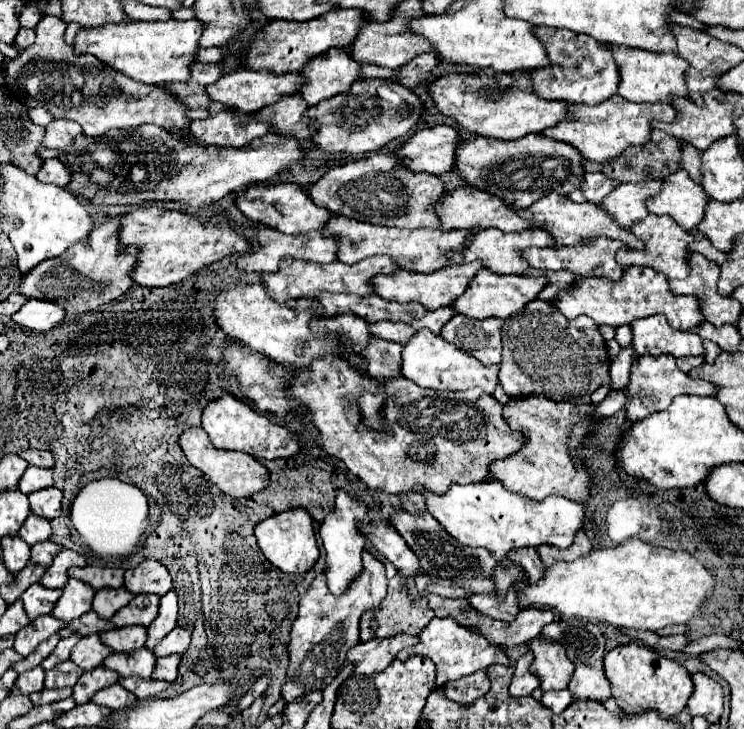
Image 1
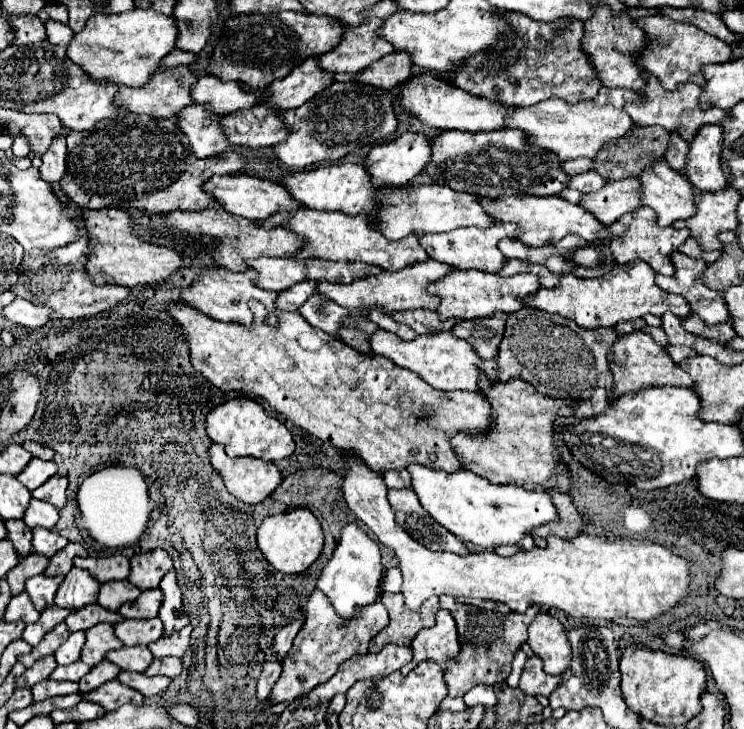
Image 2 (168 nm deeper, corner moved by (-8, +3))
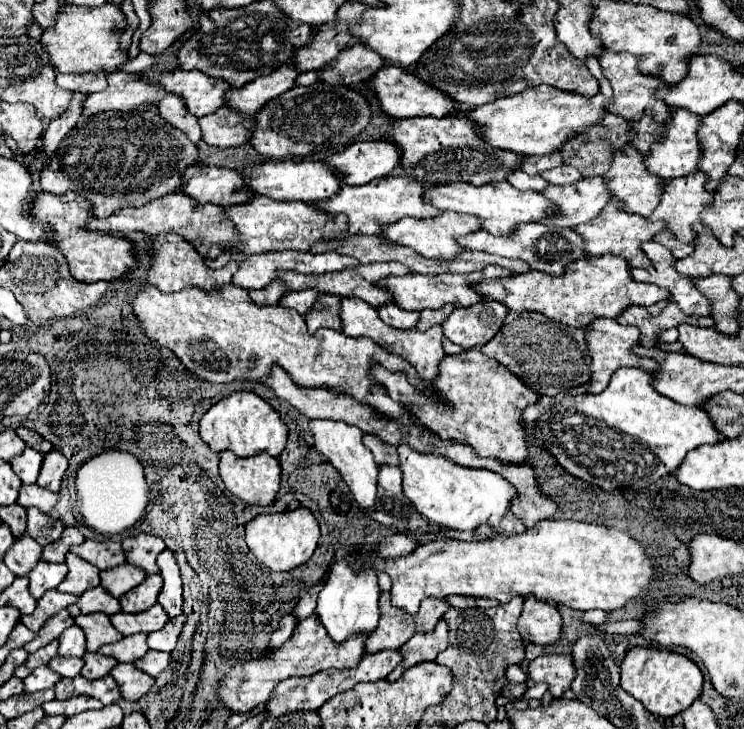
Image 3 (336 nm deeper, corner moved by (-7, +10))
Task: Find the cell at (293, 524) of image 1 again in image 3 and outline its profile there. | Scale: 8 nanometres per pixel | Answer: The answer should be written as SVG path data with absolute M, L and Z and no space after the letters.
M298 507L294 511L284 513L270 513L270 515L258 515L246 525L246 543L250 551L266 565L266 567L298 567L306 563L320 539L320 527L316 517L310 509Z

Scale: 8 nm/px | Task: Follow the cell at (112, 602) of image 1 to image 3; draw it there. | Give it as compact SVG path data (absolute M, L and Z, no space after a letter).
M124 563L124 565L118 565L118 567L112 567L112 569L106 569L106 571L100 571L100 579L102 579L102 587L112 593L112 597L120 597L124 593L128 593L130 589L138 587L142 581L144 581L144 571Z

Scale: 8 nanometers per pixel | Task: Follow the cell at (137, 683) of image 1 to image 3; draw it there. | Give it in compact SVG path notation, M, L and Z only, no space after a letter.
M118 663L110 675L116 679L122 697L128 701L138 701L154 685L154 679L148 677L148 673L140 671L134 663Z

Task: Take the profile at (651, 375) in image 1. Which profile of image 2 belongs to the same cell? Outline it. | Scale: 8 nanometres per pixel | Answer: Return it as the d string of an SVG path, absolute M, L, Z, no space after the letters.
M635 330L631 334L617 334L617 340L613 342L613 348L609 350L609 370L613 374L613 396L621 396L625 392L649 388L649 386L683 386L693 388L693 380L689 374L671 360L665 348L657 346L653 338L641 330Z

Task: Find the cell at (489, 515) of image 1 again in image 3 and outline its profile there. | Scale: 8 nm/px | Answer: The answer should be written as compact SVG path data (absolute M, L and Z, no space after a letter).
M398 445L398 455L404 473L404 495L424 517L442 527L454 531L474 531L480 525L498 527L510 511L512 501L518 497L518 491L494 471L452 465L452 461L444 457L422 455L408 445Z

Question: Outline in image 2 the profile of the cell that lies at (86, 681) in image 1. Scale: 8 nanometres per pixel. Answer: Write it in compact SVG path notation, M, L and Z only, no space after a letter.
M103 660L99 662L97 666L93 666L89 670L89 674L85 674L81 680L79 680L79 686L81 686L81 692L91 692L95 688L99 688L101 684L117 678L117 674L121 672L121 668L117 668L115 664L111 664L109 660Z

